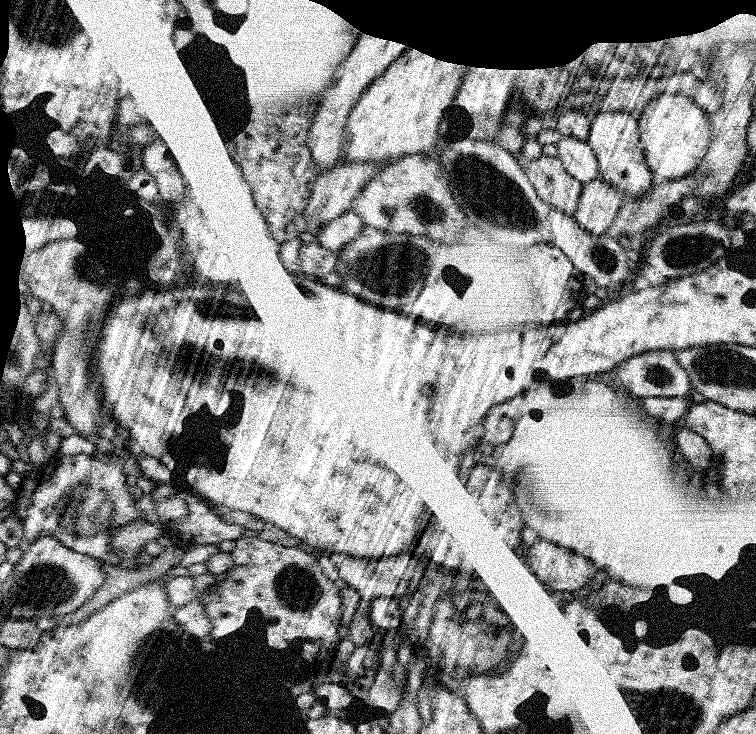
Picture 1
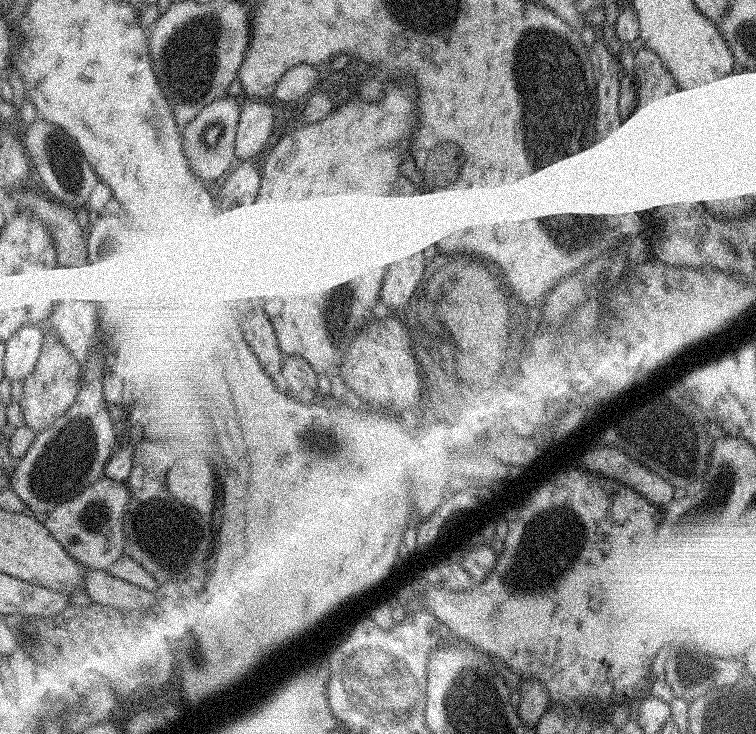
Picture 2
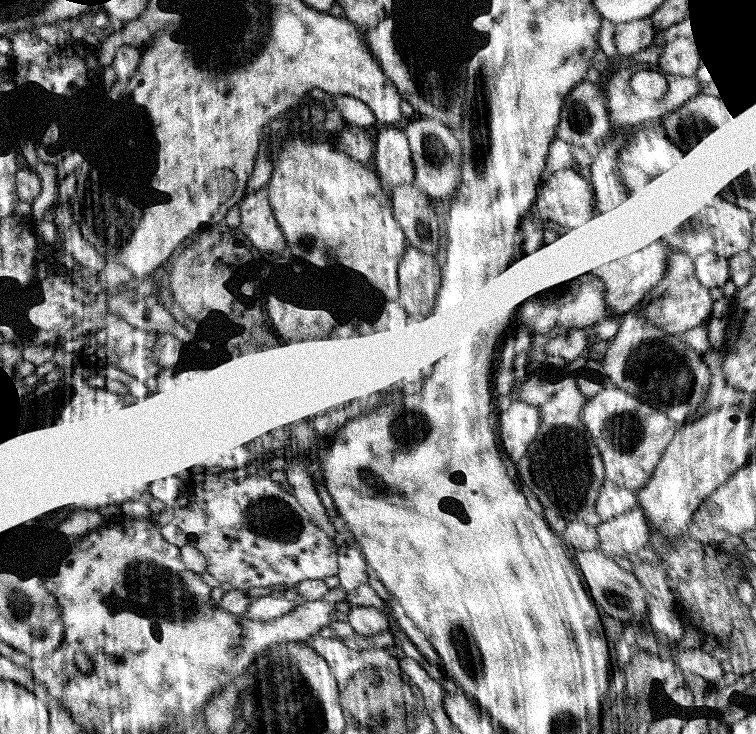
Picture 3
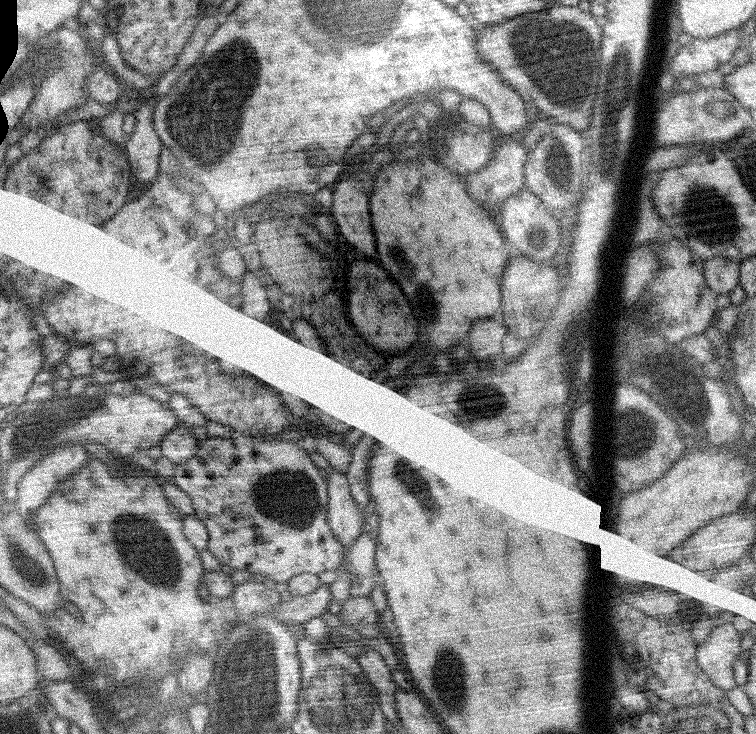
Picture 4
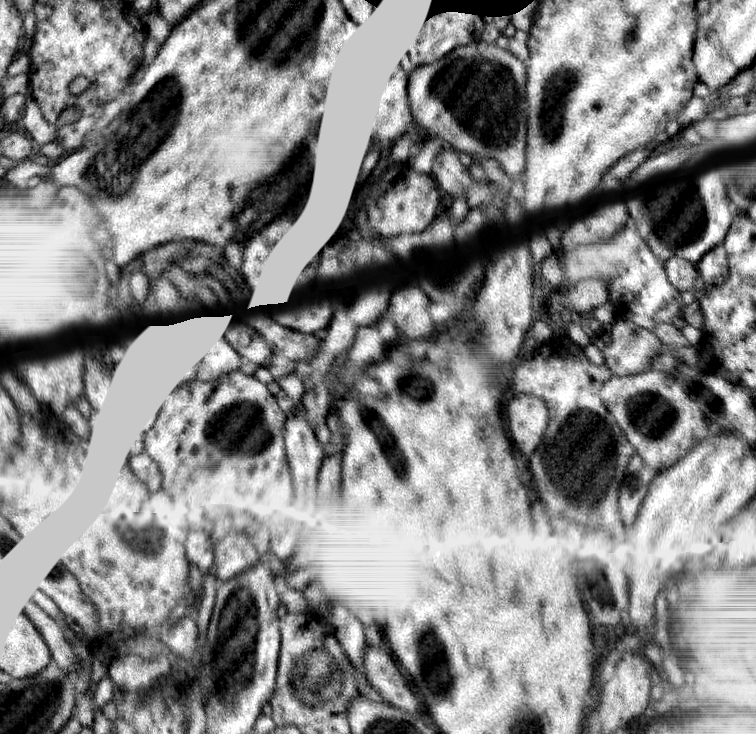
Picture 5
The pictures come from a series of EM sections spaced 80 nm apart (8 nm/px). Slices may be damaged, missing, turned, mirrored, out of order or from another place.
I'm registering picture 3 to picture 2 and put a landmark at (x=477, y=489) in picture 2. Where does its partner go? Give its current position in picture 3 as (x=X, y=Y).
(x=252, y=484)

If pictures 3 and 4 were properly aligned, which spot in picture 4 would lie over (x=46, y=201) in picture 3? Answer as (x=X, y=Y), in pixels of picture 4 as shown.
(x=130, y=106)

